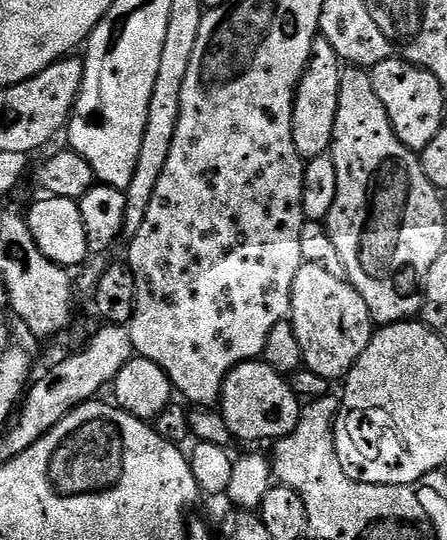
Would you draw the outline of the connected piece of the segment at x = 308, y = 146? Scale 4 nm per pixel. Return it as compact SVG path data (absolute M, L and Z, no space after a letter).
M324 38L315 39L310 64L304 69L294 94L292 113L292 141L296 141L296 153L303 161L315 159L331 150L343 70L336 49L332 49L332 45L328 45L328 41Z

